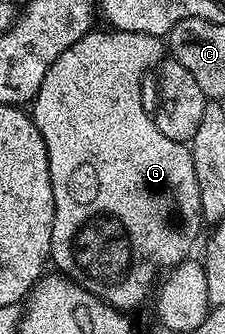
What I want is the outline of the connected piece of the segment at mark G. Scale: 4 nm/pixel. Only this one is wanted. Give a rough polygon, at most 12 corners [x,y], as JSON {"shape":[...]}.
{"shape":[[93,29],[30,114],[55,270],[138,306],[191,256],[191,150],[144,108],[165,40]]}

